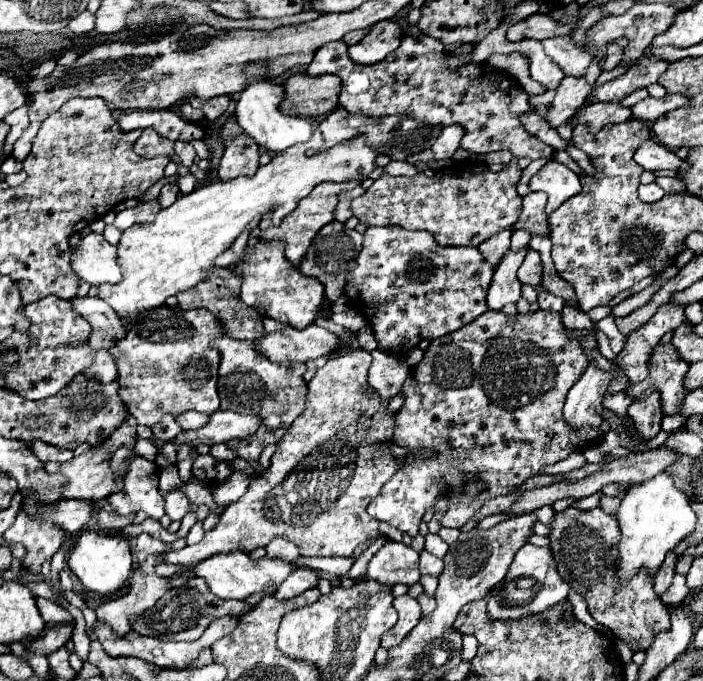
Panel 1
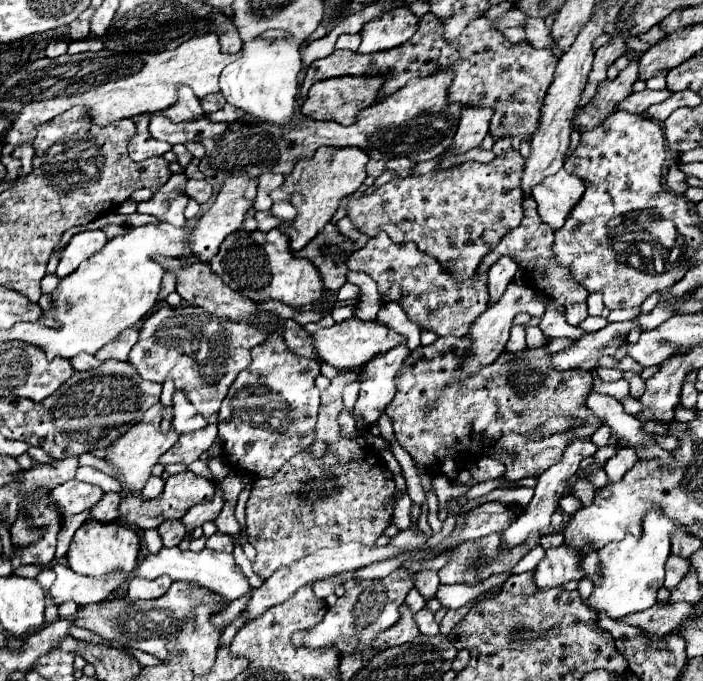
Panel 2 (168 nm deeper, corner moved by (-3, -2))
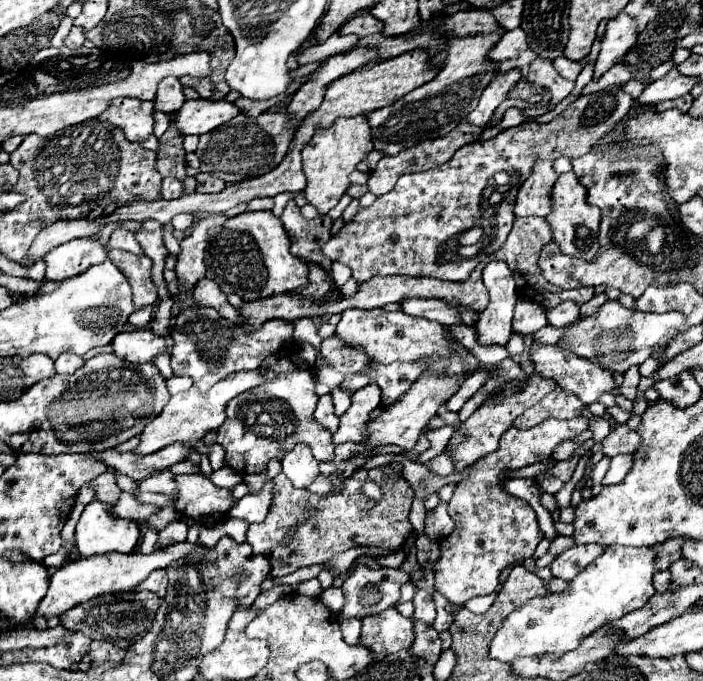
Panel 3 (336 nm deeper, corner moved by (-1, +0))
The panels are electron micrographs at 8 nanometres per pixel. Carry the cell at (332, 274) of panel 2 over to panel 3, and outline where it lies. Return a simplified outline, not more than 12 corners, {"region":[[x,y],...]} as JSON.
{"region":[[289,200],[281,222],[291,254],[331,270],[321,244],[331,238],[329,216],[305,220]]}

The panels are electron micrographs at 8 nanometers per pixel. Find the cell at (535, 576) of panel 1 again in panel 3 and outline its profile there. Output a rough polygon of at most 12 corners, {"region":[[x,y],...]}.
{"region":[[573,546],[551,562],[555,578],[573,580],[603,546]]}

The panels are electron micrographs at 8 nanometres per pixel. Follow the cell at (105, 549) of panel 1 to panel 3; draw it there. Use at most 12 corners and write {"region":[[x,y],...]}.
{"region":[[109,504],[85,506],[75,530],[79,558],[131,554],[137,522],[113,518]]}

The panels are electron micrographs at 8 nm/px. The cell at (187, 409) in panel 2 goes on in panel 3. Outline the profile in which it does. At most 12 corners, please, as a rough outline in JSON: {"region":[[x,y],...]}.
{"region":[[173,375],[167,380],[167,389],[172,396],[175,391],[192,387],[189,377]]}

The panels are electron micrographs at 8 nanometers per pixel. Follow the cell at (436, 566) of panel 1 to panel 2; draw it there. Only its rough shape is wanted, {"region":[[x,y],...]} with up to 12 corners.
{"region":[[435,570],[415,574],[415,590],[425,602],[435,598],[439,576]]}

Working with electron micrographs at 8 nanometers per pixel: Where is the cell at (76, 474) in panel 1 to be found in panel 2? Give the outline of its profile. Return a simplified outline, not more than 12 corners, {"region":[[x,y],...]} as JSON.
{"region":[[155,404],[105,452],[125,492],[139,494],[179,434]]}

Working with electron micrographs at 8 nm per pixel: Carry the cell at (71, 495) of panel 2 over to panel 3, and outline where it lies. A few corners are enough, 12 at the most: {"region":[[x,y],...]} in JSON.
{"region":[[111,470],[87,482],[95,500],[117,502],[121,494]]}

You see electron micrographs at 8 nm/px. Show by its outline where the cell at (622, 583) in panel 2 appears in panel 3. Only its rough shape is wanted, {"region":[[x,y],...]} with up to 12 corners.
{"region":[[607,546],[511,612],[501,662],[577,648],[655,594],[653,546]]}

